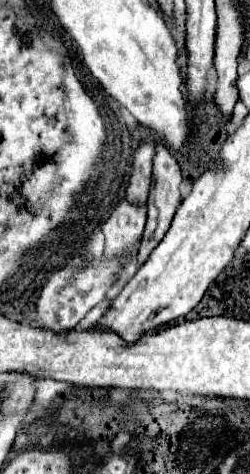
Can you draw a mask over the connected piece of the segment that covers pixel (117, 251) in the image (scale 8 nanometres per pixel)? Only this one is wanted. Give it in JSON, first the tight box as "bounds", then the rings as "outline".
{"bounds":[102,198,146,256],"outline":[[[126,198],[118,202],[110,218],[104,222],[102,232],[106,236],[104,256],[120,256],[128,246],[136,246],[142,238],[146,224],[146,206],[132,204]]]}

